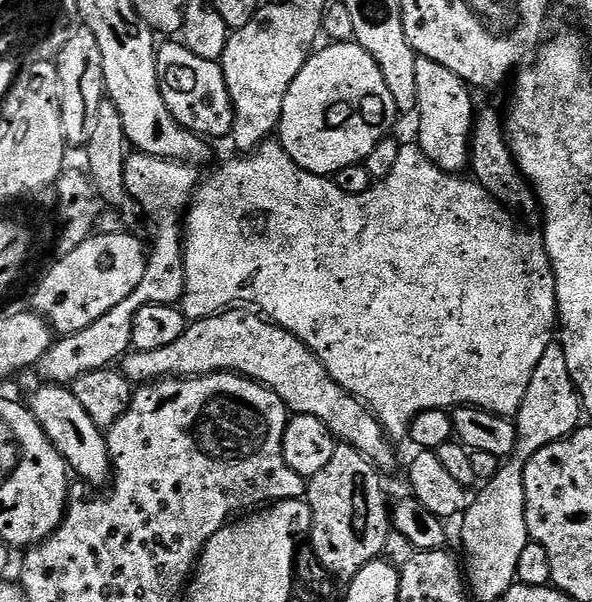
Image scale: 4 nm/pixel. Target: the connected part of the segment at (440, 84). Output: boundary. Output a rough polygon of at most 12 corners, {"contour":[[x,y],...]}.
{"contour":[[415,61],[417,136],[439,169],[469,166],[475,106],[447,65]]}

